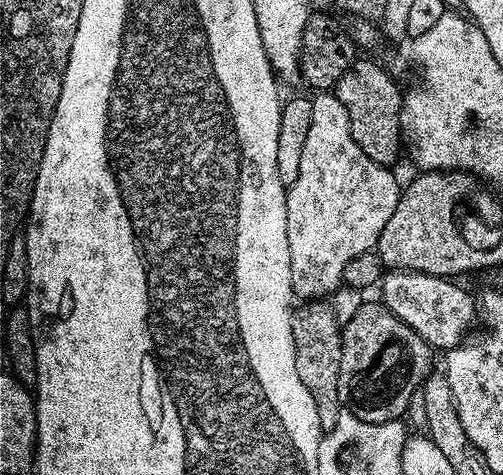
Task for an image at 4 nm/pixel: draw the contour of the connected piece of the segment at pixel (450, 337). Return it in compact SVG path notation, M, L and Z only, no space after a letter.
M389 270L382 279L382 302L390 309L390 313L394 313L394 317L398 317L398 321L406 321L406 325L410 325L418 337L427 341L429 347L441 347L441 352L447 353L464 342L473 330L472 322L477 322L478 319L477 300L473 296L471 299L456 283L459 282L443 275Z

